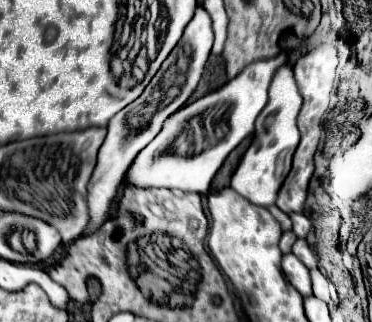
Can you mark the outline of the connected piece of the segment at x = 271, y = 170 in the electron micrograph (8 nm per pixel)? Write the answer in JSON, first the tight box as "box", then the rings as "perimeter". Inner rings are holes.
{"box":[230,64,302,206],"perimeter":[[[286,64],[282,66],[272,84],[270,84],[270,98],[268,104],[264,106],[264,110],[260,112],[260,116],[256,118],[256,132],[252,138],[250,148],[246,150],[246,154],[242,156],[230,186],[244,196],[248,202],[256,204],[256,206],[272,206],[276,202],[278,190],[284,182],[284,178],[290,172],[292,166],[292,156],[298,148],[298,140],[300,140],[300,132],[296,126],[296,116],[300,112],[302,106],[302,96],[298,92],[292,68]]]}

